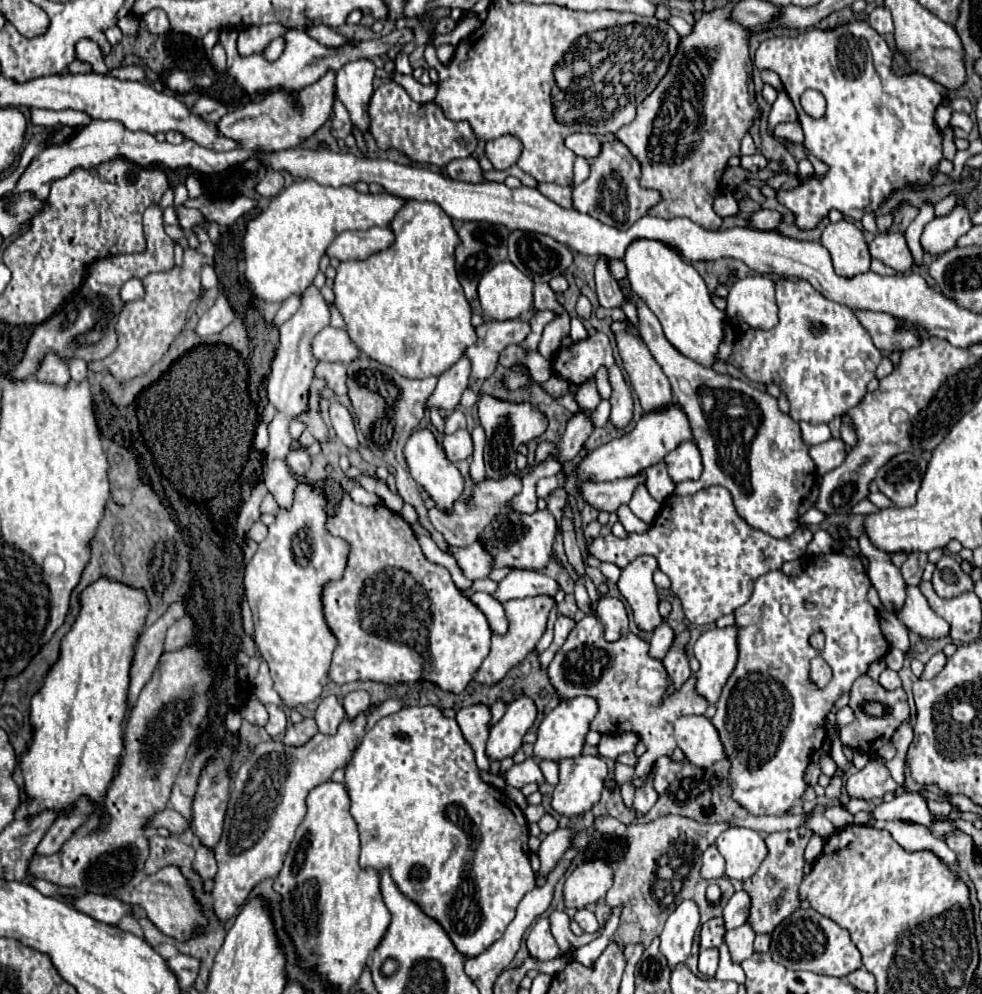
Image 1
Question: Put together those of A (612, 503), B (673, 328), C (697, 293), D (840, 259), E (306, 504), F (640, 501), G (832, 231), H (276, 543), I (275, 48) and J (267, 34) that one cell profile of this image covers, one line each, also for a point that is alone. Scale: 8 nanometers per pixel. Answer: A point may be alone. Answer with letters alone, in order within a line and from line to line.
A
B C
D G
E H
F
I
J

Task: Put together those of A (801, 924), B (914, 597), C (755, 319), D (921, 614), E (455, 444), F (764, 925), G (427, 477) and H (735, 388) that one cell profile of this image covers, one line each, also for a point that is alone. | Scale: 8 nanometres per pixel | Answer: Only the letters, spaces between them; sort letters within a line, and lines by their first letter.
A
B D
C
E
F
G
H

